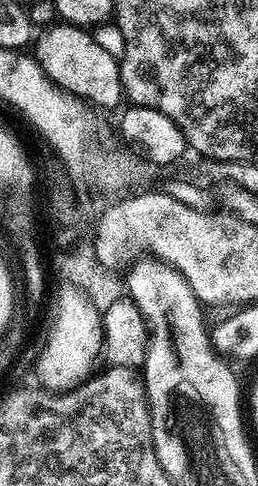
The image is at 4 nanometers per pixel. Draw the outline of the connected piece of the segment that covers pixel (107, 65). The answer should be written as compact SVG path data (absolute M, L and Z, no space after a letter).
M55 23L52 29L45 30L40 37L38 34L33 45L33 56L48 79L63 92L79 98L88 106L111 109L125 97L119 63L116 54L111 54L101 42L94 41L87 33L90 32L86 28L77 25Z

